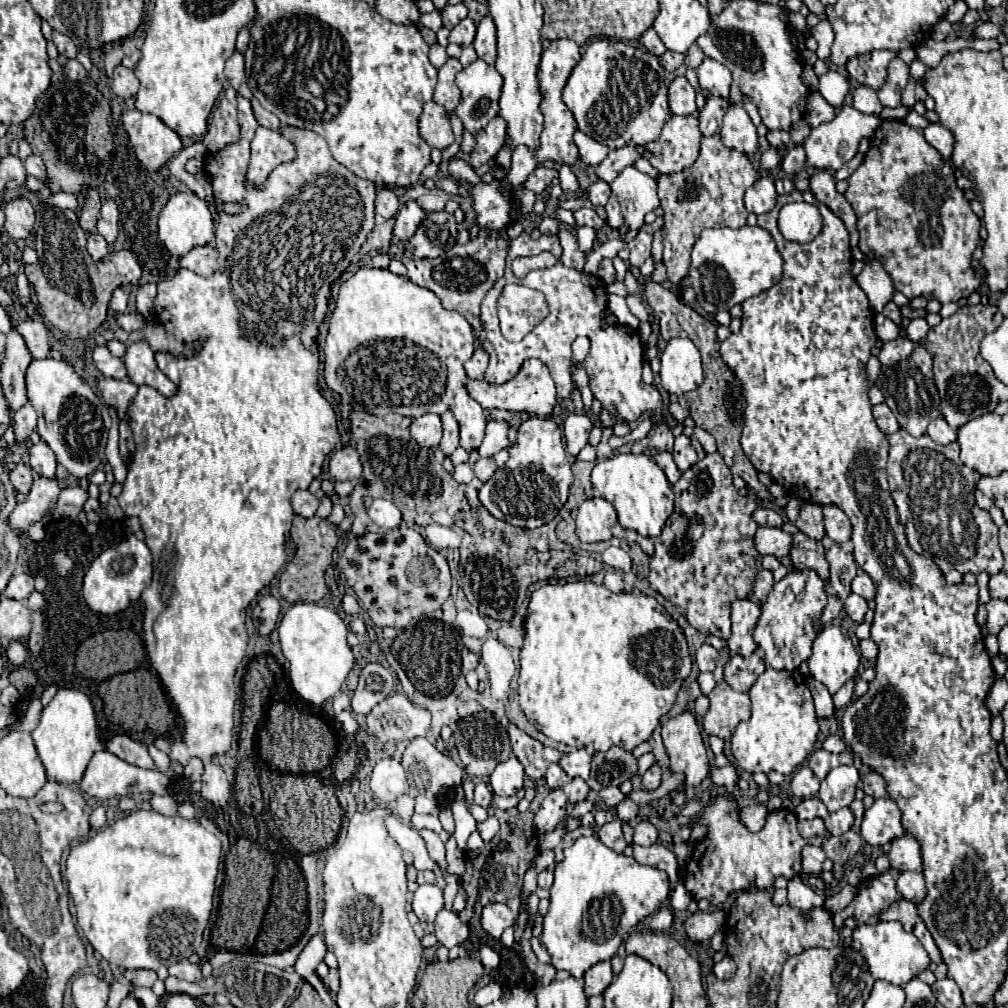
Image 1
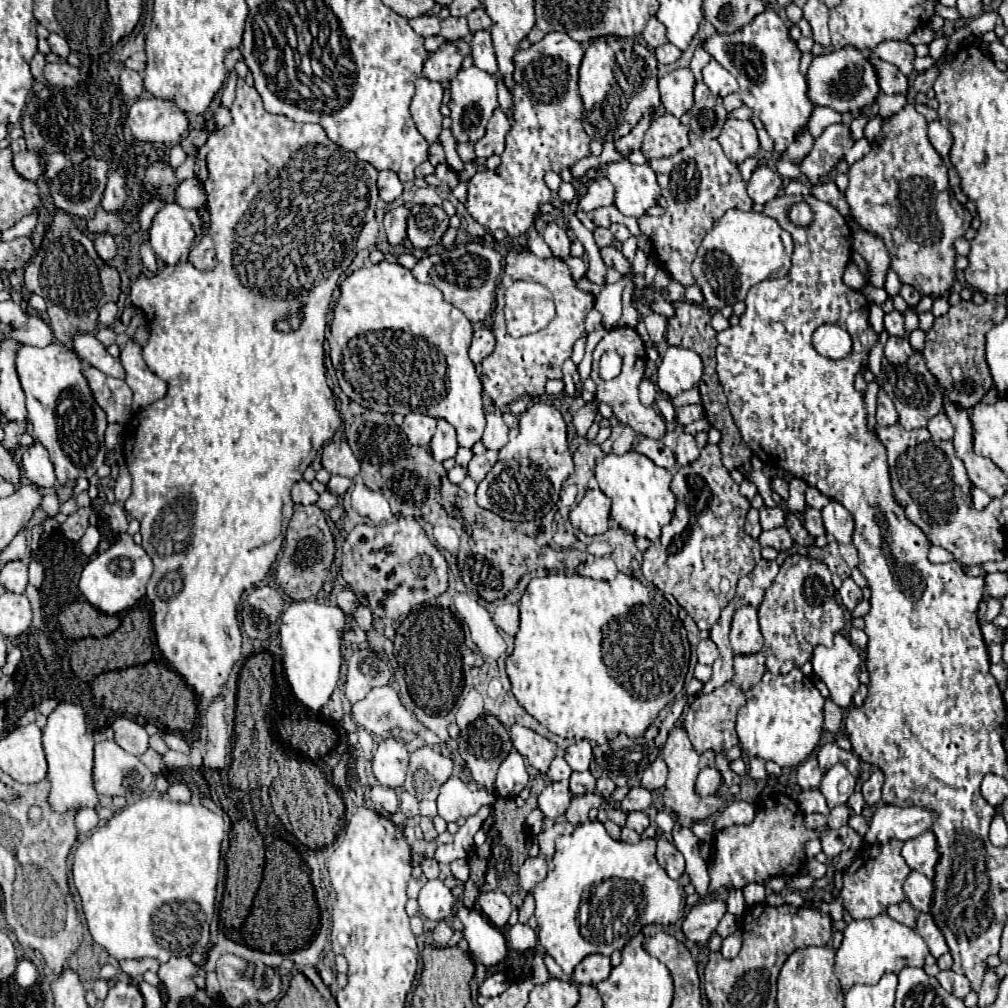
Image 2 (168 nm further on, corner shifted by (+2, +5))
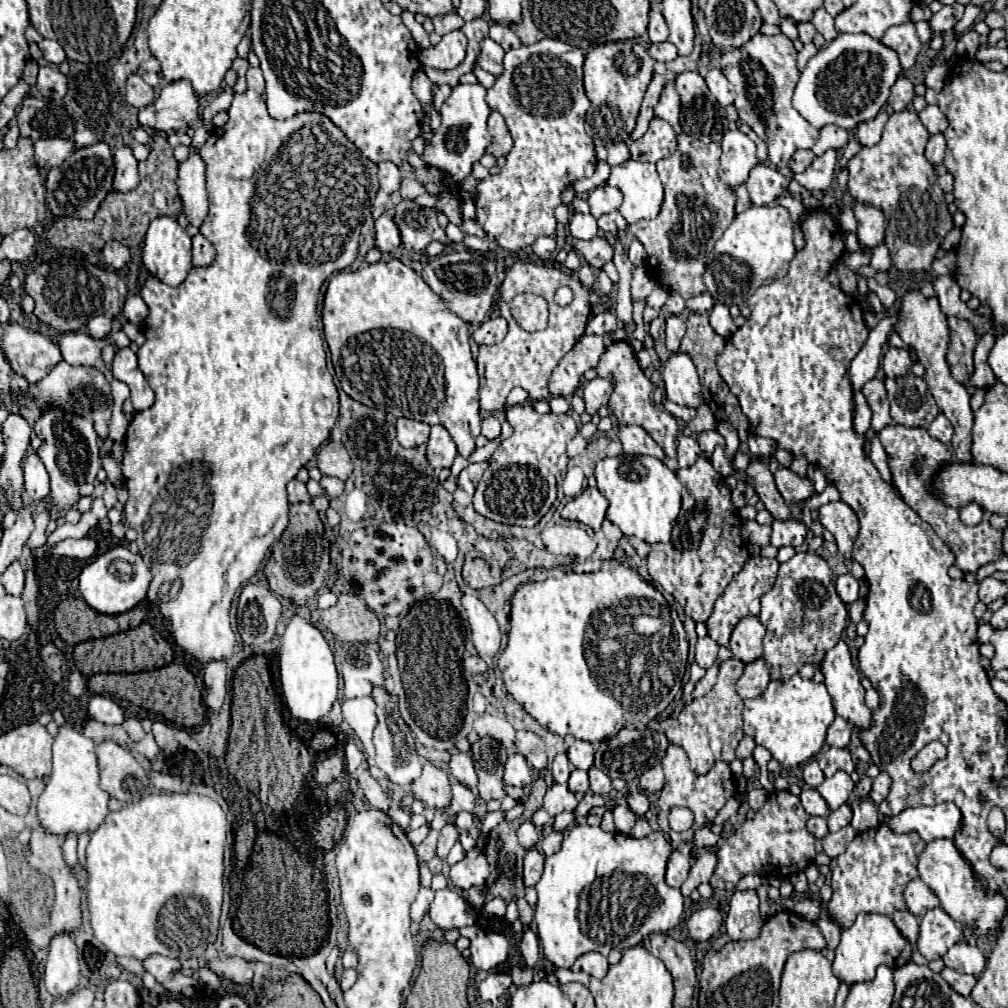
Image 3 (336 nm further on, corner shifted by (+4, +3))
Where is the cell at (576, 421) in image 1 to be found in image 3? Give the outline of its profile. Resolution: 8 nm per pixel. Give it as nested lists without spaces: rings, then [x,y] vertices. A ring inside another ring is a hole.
[[[597,377],[593,381],[587,381],[585,389],[583,389],[585,411],[589,415],[595,415],[601,405],[607,405],[607,401],[609,401],[609,397],[613,393],[613,387],[615,387],[615,379],[613,377],[607,377],[607,379]]]

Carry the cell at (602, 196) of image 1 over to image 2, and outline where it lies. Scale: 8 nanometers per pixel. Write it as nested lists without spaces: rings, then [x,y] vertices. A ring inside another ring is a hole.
[[[597,175],[587,183],[587,191],[579,203],[579,209],[593,211],[607,205],[613,205],[613,185],[605,175]]]

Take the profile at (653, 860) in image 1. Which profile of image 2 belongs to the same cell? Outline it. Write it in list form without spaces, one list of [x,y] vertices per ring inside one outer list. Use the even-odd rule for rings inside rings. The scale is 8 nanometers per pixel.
[[[665,837],[657,839],[657,853],[655,853],[657,861],[661,863],[661,867],[667,871],[667,875],[671,879],[679,879],[685,871],[685,859],[683,855],[677,851],[677,847],[667,841]]]

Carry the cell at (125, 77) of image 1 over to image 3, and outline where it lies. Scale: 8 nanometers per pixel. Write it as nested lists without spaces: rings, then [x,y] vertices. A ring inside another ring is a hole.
[[[131,75],[129,79],[127,79],[127,103],[129,105],[133,105],[133,107],[137,107],[137,109],[141,109],[141,107],[147,107],[147,105],[151,105],[151,101],[155,99],[155,91],[153,91],[153,87],[149,87],[143,79],[141,79],[141,75]]]

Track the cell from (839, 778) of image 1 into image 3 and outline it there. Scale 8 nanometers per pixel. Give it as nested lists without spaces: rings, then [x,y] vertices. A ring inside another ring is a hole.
[[[837,771],[833,777],[825,779],[817,787],[817,791],[821,793],[821,797],[827,801],[831,809],[839,809],[843,803],[847,803],[853,787],[855,787],[853,779],[845,771]]]

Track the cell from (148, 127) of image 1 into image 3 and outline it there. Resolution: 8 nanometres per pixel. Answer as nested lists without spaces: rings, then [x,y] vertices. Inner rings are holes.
[[[189,81],[165,83],[159,97],[149,105],[139,109],[138,122],[143,127],[151,127],[163,133],[185,129],[191,121],[199,119],[201,97],[195,95]]]

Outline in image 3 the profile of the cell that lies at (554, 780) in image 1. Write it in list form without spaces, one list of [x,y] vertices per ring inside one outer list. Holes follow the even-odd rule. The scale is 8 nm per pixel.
[[[559,753],[559,755],[553,759],[551,771],[553,771],[553,777],[555,777],[557,783],[561,783],[561,785],[567,783],[569,773],[571,773],[571,765],[569,765],[569,759],[567,759],[565,753]]]

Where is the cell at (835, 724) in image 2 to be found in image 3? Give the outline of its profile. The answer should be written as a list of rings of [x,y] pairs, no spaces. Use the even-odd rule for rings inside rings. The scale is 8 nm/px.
[[[835,717],[833,725],[827,731],[827,743],[833,747],[847,747],[851,739],[851,731],[853,731],[851,723],[847,723],[843,717]]]

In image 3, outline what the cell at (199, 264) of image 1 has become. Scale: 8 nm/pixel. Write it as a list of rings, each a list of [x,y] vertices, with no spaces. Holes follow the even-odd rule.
[[[199,233],[193,237],[193,265],[195,267],[205,267],[211,265],[215,259],[215,249],[213,245]]]

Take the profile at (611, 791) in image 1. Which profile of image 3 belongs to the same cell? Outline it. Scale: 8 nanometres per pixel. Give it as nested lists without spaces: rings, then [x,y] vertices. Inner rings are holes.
[[[591,767],[587,773],[589,773],[589,785],[591,785],[591,791],[597,793],[597,795],[607,797],[609,791],[611,791],[611,779],[609,779],[603,771],[599,771],[599,769],[595,769],[595,767]]]

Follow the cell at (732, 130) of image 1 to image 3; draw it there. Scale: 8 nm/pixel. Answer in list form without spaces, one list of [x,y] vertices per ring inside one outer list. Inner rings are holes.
[[[735,129],[735,131],[725,131],[721,145],[723,153],[719,165],[719,179],[729,189],[737,189],[741,183],[747,181],[749,171],[757,165],[755,143],[745,133]]]

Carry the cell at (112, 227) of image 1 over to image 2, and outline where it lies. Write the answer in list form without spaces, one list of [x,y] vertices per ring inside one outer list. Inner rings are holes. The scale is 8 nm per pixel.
[[[111,173],[109,175],[109,181],[107,181],[107,187],[105,187],[105,193],[103,193],[103,201],[101,201],[101,207],[109,213],[119,213],[123,209],[123,203],[127,199],[125,195],[125,179],[119,175],[119,173]]]

